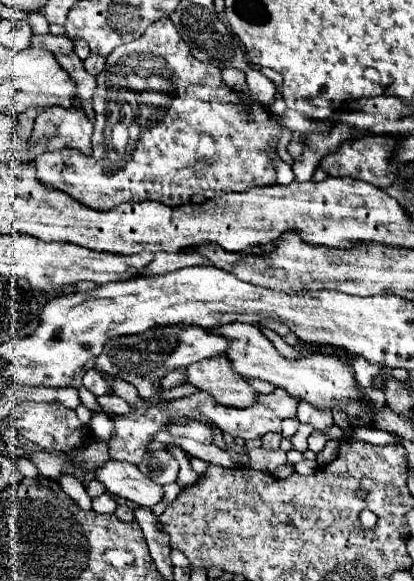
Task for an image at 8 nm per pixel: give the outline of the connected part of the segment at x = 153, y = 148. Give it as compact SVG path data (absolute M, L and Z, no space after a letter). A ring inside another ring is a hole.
M169 17L157 19L157 23L153 23L141 39L117 47L107 57L105 71L97 77L93 105L97 119L93 129L93 153L89 157L81 155L77 149L61 149L37 157L37 177L41 183L61 189L93 209L109 211L123 201L183 205L193 193L201 193L203 197L211 199L223 195L225 191L247 191L249 187L275 183L275 169L267 157L267 149L269 145L277 145L279 123L284 124L284 115L279 116L282 119L277 123L275 117L259 115L257 109L249 107L247 103L235 103L235 91L221 83L221 71L211 63L197 61L191 55L189 45L181 39ZM141 81L145 87L141 89L142 92L135 91L133 85ZM137 113L141 117L141 133L131 133L125 155L119 155L111 145L111 127L117 123L131 125Z

